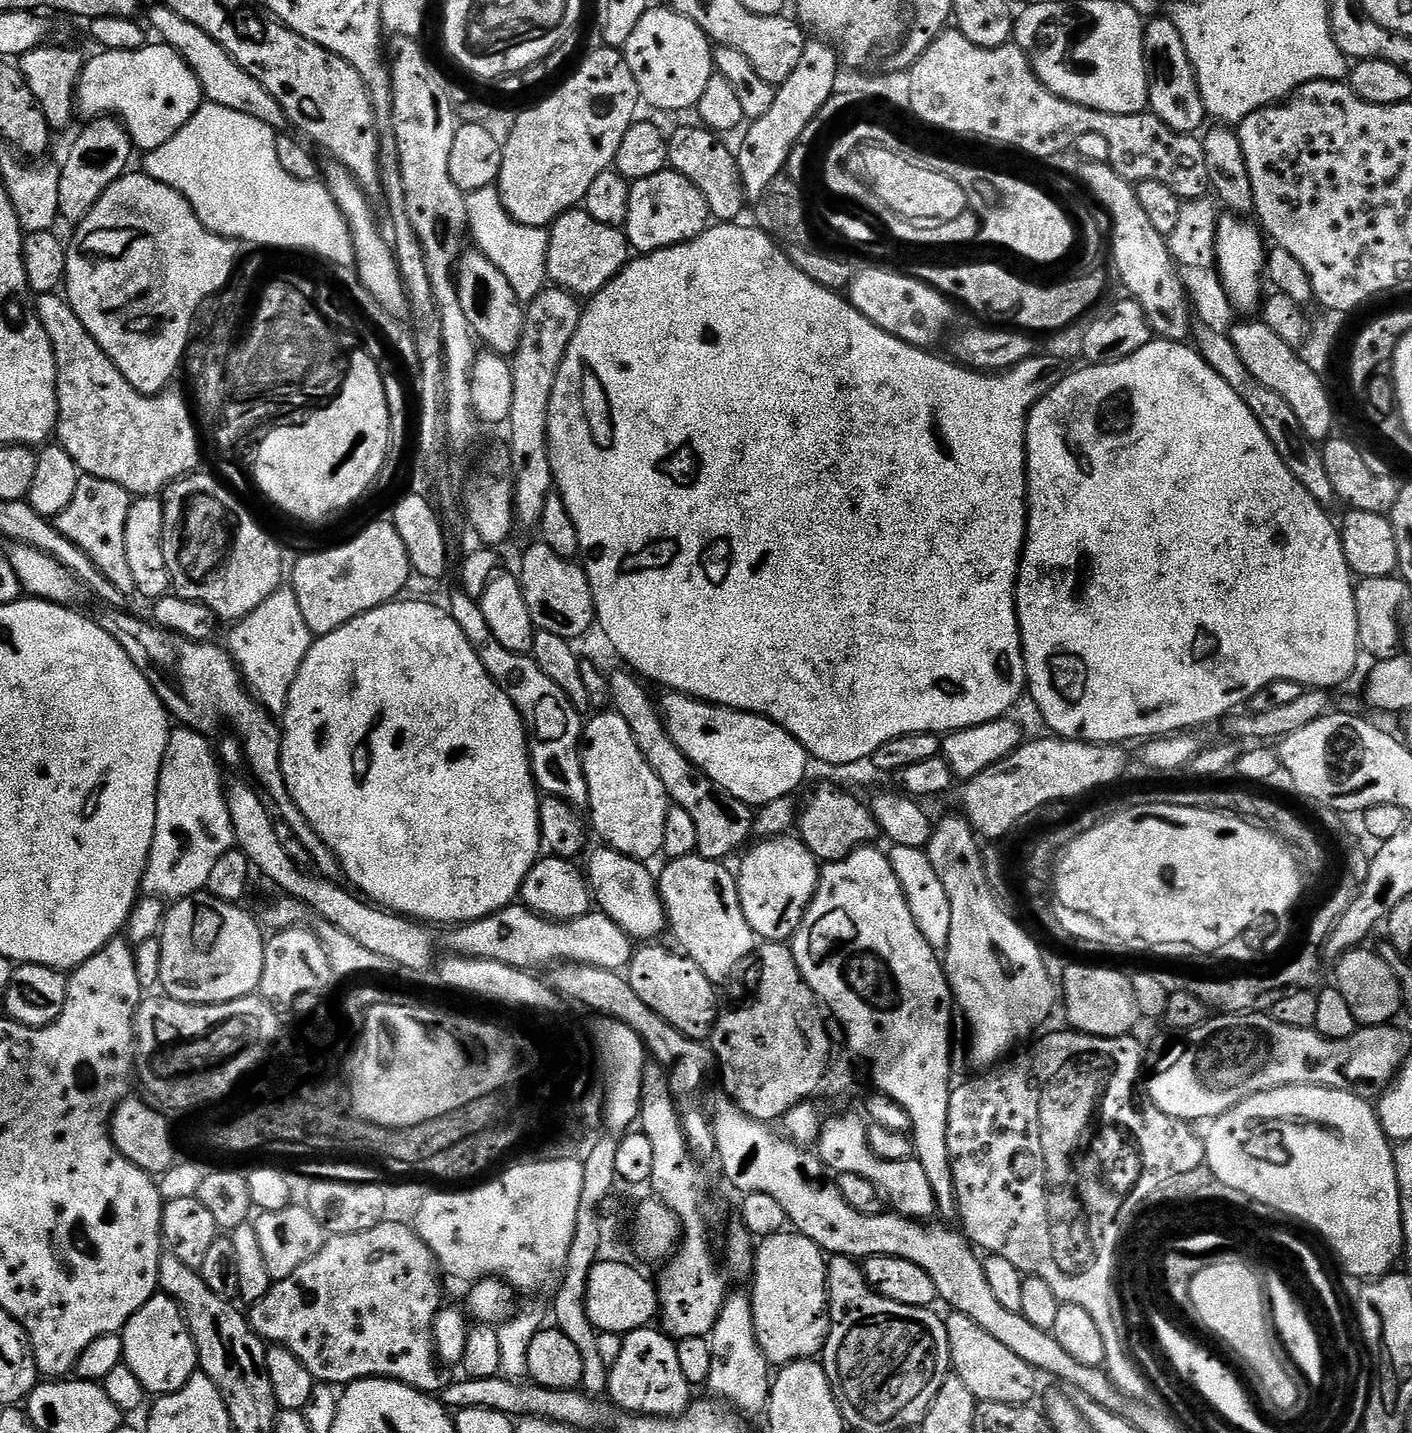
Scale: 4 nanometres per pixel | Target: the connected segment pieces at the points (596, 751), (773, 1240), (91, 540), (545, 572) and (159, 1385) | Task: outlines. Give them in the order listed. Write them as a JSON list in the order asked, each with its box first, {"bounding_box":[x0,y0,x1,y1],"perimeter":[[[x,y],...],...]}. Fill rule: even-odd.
[{"bounding_box":[580,710,670,862],"perimeter":[[[600,710],[592,721],[583,725],[580,733],[580,765],[584,767],[584,777],[588,783],[588,807],[592,812],[592,824],[601,836],[603,843],[623,856],[641,862],[651,861],[651,856],[660,856],[664,851],[662,834],[666,830],[666,810],[670,803],[668,791],[662,786],[658,774],[646,762],[642,750],[638,750],[638,742],[634,742],[634,734],[630,734],[630,726],[626,726],[626,718],[619,716],[615,710]]]},{"bounding_box":[752,1230,832,1366],"perimeter":[[[785,1230],[773,1236],[763,1237],[754,1252],[752,1278],[752,1325],[758,1338],[758,1346],[769,1365],[783,1366],[792,1364],[795,1360],[819,1357],[823,1353],[824,1343],[828,1341],[828,1331],[832,1328],[832,1319],[828,1313],[828,1266],[823,1249],[795,1230]]]},{"bounding_box":[54,475,136,594],"perimeter":[[[81,475],[70,506],[66,506],[66,510],[54,520],[56,529],[66,534],[66,538],[70,538],[70,542],[74,542],[74,546],[78,546],[78,550],[102,570],[104,577],[125,594],[136,592],[134,574],[130,571],[130,562],[126,562],[126,514],[132,501],[133,497],[118,486],[118,482]]]},{"bounding_box":[518,542,596,641],"perimeter":[[[543,542],[535,543],[525,550],[518,571],[522,598],[526,598],[532,624],[539,631],[558,634],[558,638],[579,641],[579,636],[586,635],[596,624],[590,582],[579,563],[558,558],[558,554]]]},{"bounding_box":[122,1294,197,1397],"perimeter":[[[163,1294],[152,1296],[146,1302],[146,1306],[142,1306],[142,1310],[138,1310],[128,1319],[128,1324],[123,1328],[122,1335],[124,1338],[124,1359],[122,1362],[130,1370],[134,1370],[134,1378],[138,1378],[138,1382],[142,1382],[145,1393],[156,1392],[157,1397],[169,1395],[177,1392],[180,1388],[185,1388],[189,1378],[197,1375],[196,1343],[186,1326],[180,1307],[169,1296]]]}]

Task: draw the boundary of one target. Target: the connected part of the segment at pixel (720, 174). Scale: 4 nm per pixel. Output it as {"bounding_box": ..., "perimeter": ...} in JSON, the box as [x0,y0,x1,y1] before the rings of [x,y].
{"bounding_box":[668,127,744,222],"perimeter":[[[703,127],[680,128],[668,136],[668,162],[671,171],[682,174],[706,198],[708,215],[716,222],[736,222],[744,212],[744,183],[738,170],[735,151],[723,144],[717,133]]]}

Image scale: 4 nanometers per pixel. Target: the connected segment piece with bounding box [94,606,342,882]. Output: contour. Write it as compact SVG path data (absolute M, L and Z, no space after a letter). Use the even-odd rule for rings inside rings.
M106 606L98 614L95 613L94 619L126 651L177 723L205 734L212 734L220 720L228 722L234 728L233 733L240 742L245 765L254 774L259 784L257 787L265 796L275 819L294 830L294 838L302 842L302 850L306 850L312 859L311 867L317 868L315 871L323 879L339 881L342 873L336 855L330 850L330 846L326 846L314 826L310 826L306 814L298 810L286 786L280 758L281 727L272 722L273 717L267 709L261 707L259 701L248 692L231 653L221 645L216 646L214 642L194 643L157 627L151 621L144 622L122 611L124 610L120 608Z

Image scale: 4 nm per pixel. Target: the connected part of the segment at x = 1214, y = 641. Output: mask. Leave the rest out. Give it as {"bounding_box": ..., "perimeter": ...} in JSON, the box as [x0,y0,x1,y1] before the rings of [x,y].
{"bounding_box":[1016,338,1358,745],"perimeter":[[[1153,338],[1149,344],[1142,346],[1130,358],[1122,358],[1113,364],[1094,364],[1083,366],[1077,372],[1065,375],[1057,384],[1052,385],[1049,392],[1040,397],[1039,402],[1028,411],[1028,425],[1024,449],[1028,455],[1028,532],[1024,535],[1024,552],[1020,555],[1020,572],[1016,575],[1016,617],[1020,623],[1020,646],[1024,649],[1024,674],[1026,677],[1027,695],[1032,695],[1040,716],[1053,728],[1057,737],[1066,740],[1082,740],[1093,744],[1119,745],[1120,740],[1140,740],[1155,738],[1169,734],[1179,734],[1185,730],[1196,730],[1199,724],[1208,724],[1211,720],[1219,721],[1229,713],[1247,702],[1258,690],[1262,690],[1275,680],[1298,682],[1312,690],[1332,690],[1352,672],[1358,653],[1358,614],[1356,613],[1356,590],[1354,573],[1346,562],[1346,554],[1342,550],[1340,529],[1327,516],[1325,505],[1319,504],[1294,478],[1294,474],[1282,462],[1278,450],[1266,438],[1266,430],[1258,426],[1258,418],[1250,414],[1246,402],[1222,382],[1222,378],[1203,358],[1195,347],[1184,342]]]}

